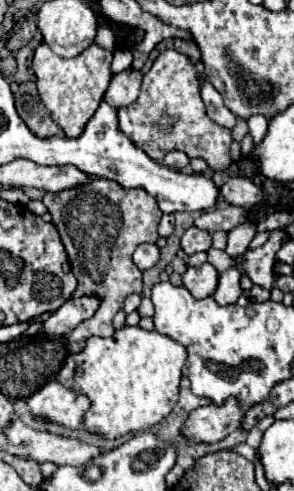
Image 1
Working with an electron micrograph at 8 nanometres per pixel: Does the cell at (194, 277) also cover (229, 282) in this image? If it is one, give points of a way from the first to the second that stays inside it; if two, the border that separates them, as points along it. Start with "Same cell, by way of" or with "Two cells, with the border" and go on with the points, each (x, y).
Two cells, with the border (212, 296), (215, 293), (215, 290), (217, 289), (220, 273)

